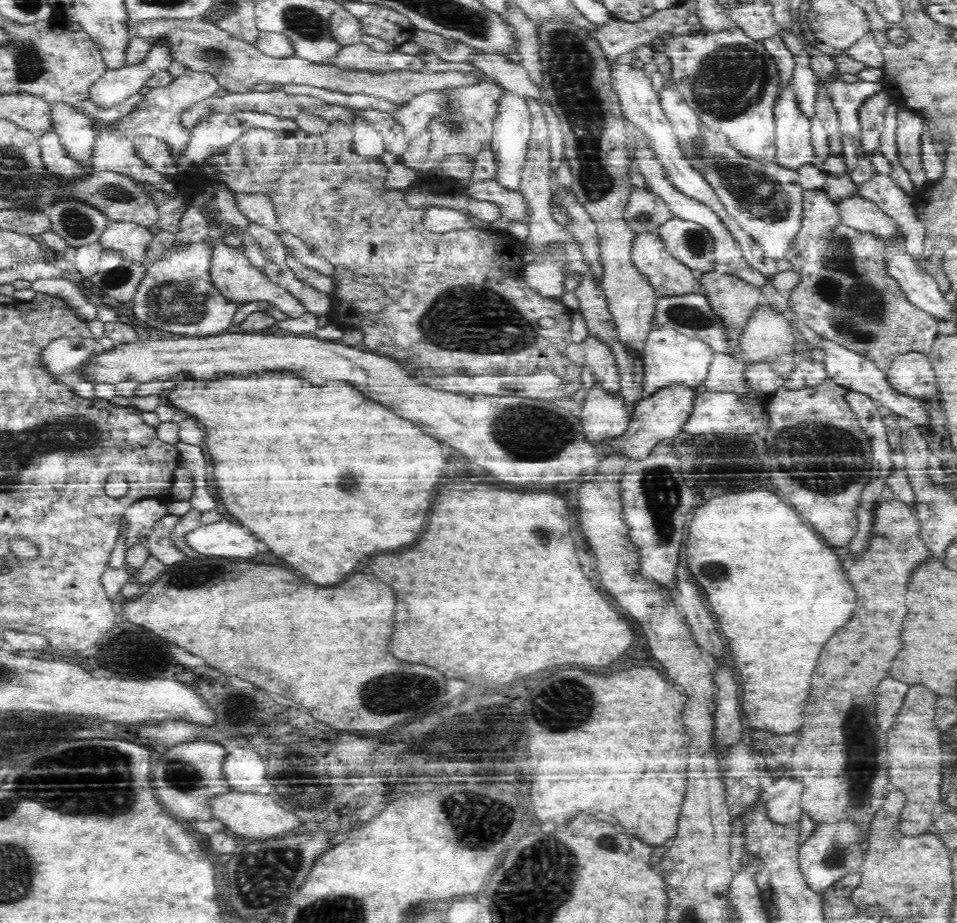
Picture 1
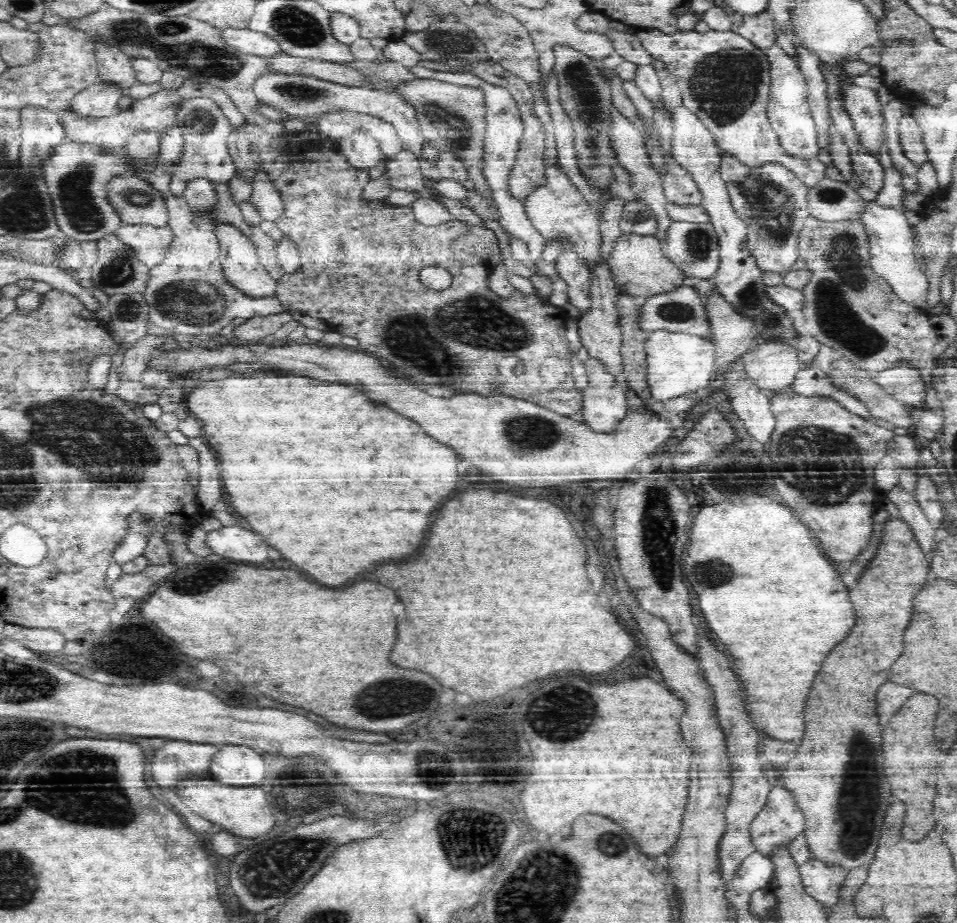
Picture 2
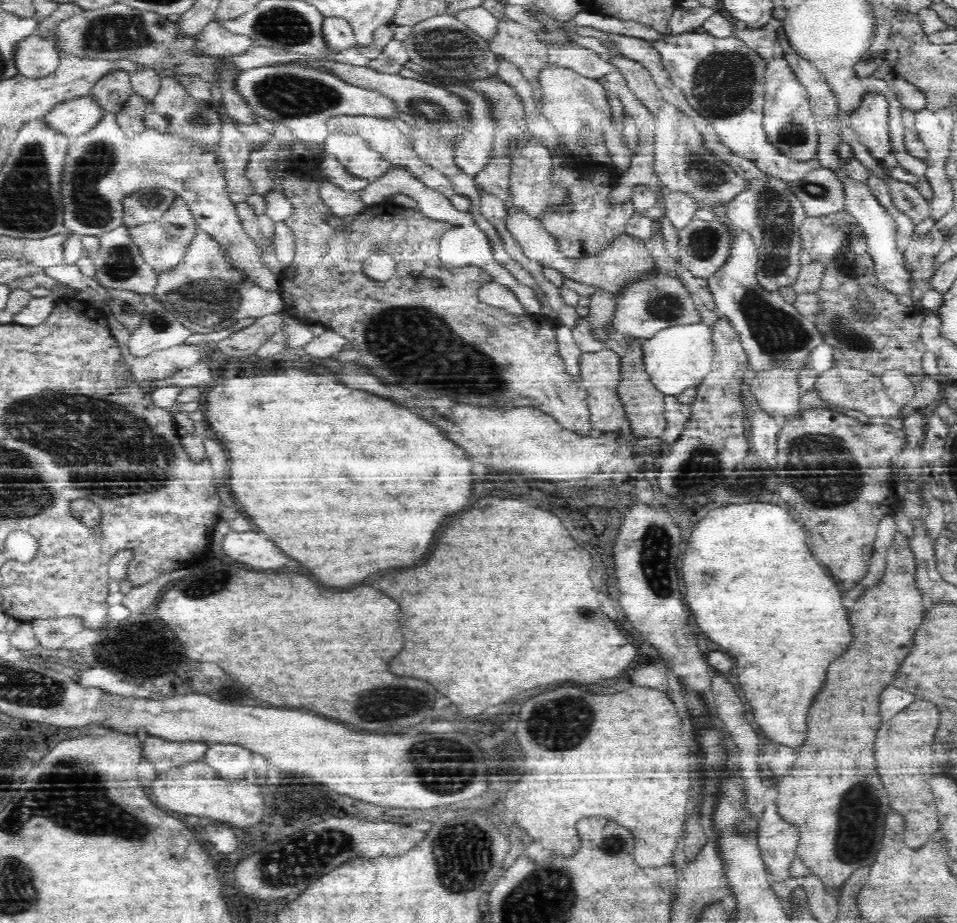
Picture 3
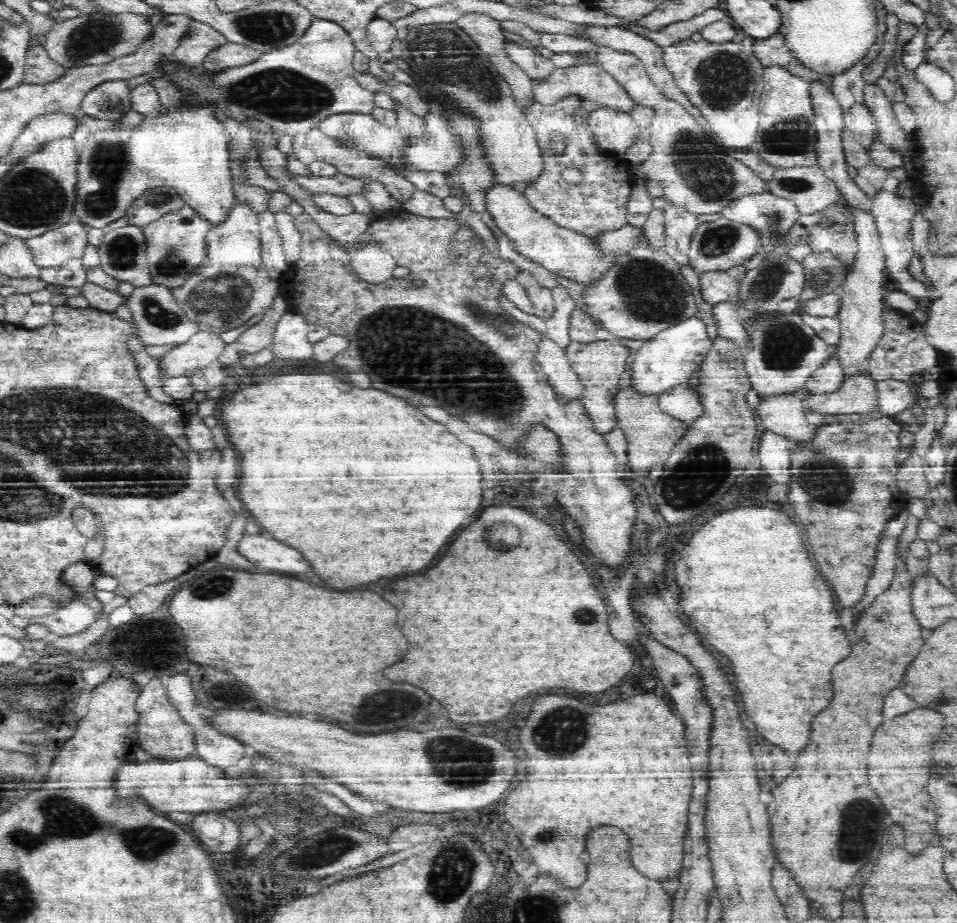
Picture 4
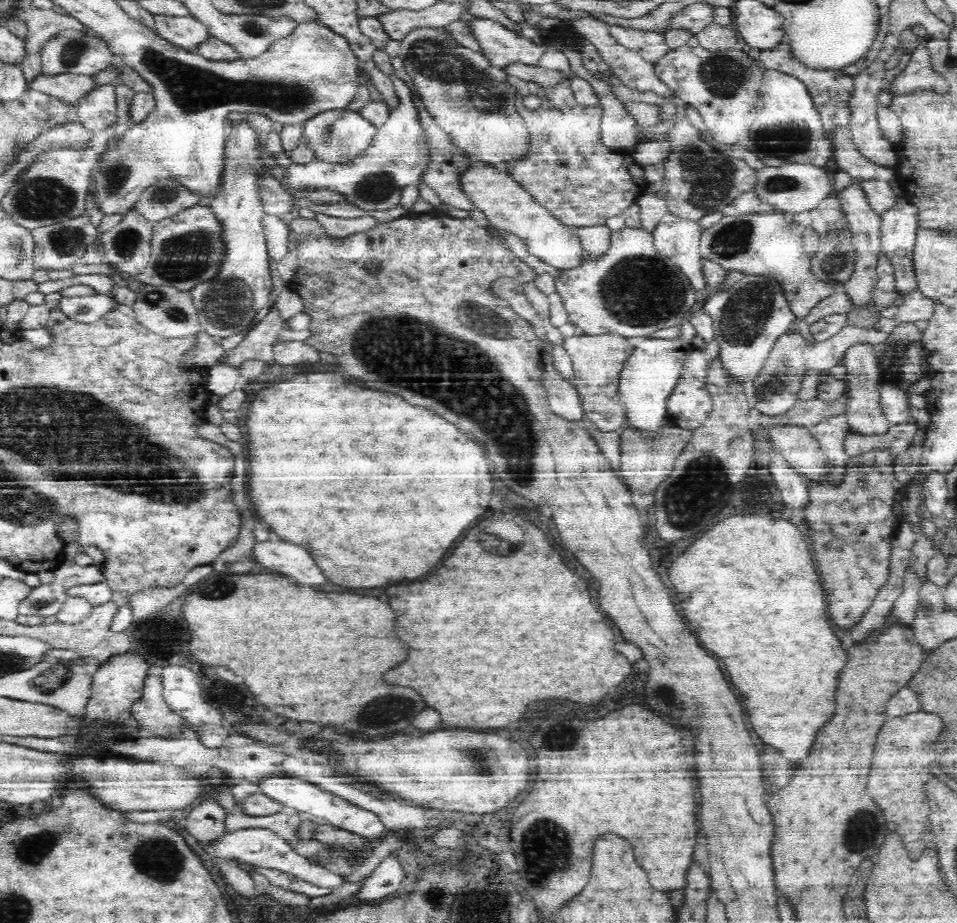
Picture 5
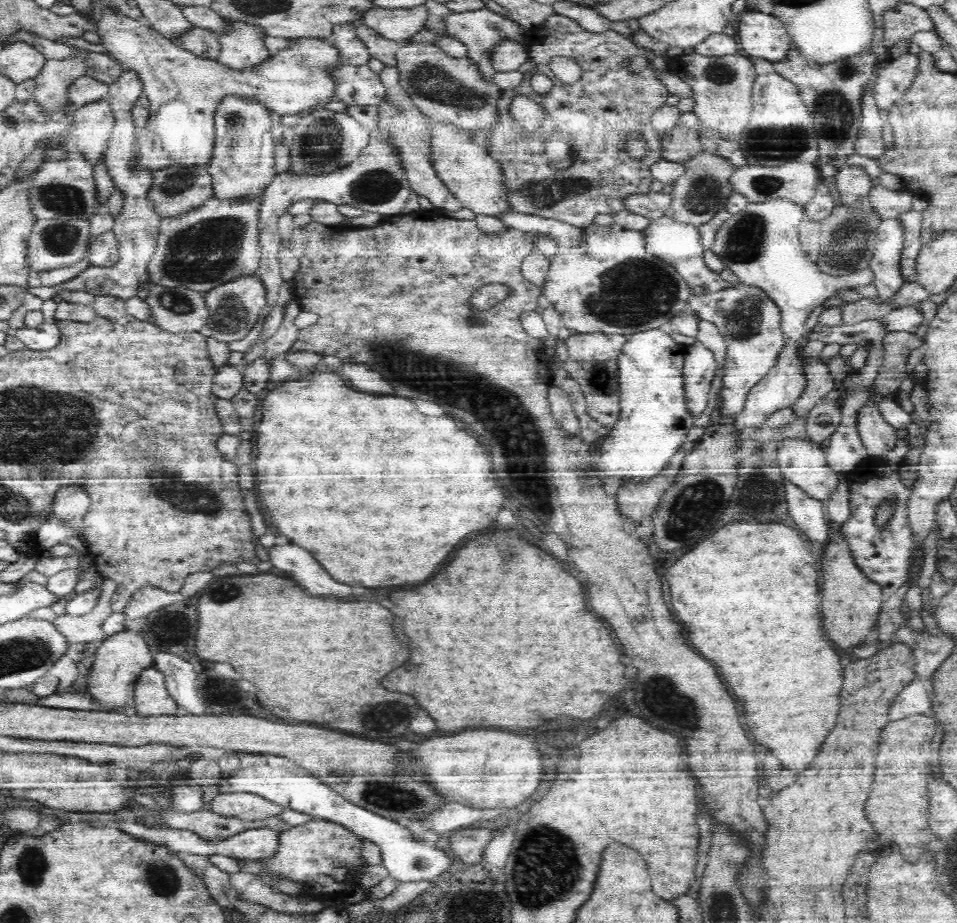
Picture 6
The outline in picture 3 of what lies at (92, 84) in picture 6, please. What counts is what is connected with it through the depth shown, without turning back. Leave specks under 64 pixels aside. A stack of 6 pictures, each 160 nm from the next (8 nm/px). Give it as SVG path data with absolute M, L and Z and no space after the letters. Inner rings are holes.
M39 30L14 44L12 59L18 72L24 76L46 76L60 64L52 43Z

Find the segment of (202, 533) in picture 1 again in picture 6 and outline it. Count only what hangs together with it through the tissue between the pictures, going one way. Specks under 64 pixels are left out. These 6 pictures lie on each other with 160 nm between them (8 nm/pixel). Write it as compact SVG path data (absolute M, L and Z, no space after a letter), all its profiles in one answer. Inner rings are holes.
M286 544L286 546L272 546L260 550L262 557L270 561L270 565L281 570L304 586L314 596L350 596L352 588L340 584L324 572L324 568L300 546Z

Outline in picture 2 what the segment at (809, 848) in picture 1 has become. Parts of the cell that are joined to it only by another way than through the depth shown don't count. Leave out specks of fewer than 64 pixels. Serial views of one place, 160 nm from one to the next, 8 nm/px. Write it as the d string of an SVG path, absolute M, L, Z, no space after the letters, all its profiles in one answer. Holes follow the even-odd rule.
M811 854L807 863L799 866L806 892L827 906L836 904L840 885L845 881L850 867L824 862Z

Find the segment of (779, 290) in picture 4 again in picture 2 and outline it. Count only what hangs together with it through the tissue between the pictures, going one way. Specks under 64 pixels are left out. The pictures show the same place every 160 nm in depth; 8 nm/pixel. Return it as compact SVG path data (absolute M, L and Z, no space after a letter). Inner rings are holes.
M723 151L719 170L727 185L732 210L747 229L747 247L757 266L781 274L790 271L798 260L799 232L811 215L808 209L809 187L783 164L764 163L754 168Z

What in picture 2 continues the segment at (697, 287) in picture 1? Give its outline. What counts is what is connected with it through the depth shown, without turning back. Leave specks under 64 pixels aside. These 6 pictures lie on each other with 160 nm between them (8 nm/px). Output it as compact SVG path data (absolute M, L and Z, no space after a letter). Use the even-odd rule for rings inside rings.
M626 234L615 242L609 255L609 265L615 276L617 290L623 288L632 296L649 298L684 287L687 274L672 262L663 252L663 245L657 237L650 235Z

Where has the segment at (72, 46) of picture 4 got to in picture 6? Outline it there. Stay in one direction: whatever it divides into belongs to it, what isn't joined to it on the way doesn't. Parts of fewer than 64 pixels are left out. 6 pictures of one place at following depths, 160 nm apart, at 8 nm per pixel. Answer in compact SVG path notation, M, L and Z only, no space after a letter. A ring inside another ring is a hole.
M73 47L72 50L70 56L45 59L42 70L35 76L36 88L32 97L45 108L63 108L68 84L88 72L89 56L94 52L86 50L84 53L83 49Z

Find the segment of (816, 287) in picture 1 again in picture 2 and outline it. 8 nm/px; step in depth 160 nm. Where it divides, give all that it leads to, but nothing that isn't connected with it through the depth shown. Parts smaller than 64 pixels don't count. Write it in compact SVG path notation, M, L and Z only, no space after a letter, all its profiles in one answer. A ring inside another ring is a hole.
M810 215L799 232L798 257L804 260L804 269L810 273L808 284L800 289L804 313L804 329L820 344L833 348L835 354L849 359L856 369L877 374L890 368L898 360L907 360L917 366L923 379L931 382L934 371L932 350L939 339L927 311L914 308L895 294L890 283L871 267L872 237L860 221L828 222Z

